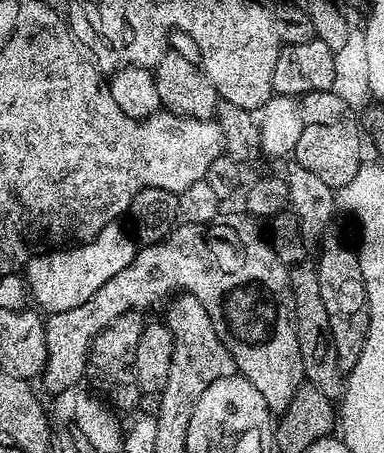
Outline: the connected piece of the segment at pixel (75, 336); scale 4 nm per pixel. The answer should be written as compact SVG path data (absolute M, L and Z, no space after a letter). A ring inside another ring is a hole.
M104 282L84 306L76 306L67 312L56 312L47 315L44 320L46 331L46 365L42 368L40 383L50 394L64 391L66 387L77 385L83 379L86 371L86 356L90 352L90 343L96 338L100 330L109 324L106 316L110 316L110 300L114 300L114 284ZM102 308L102 312L98 312Z

